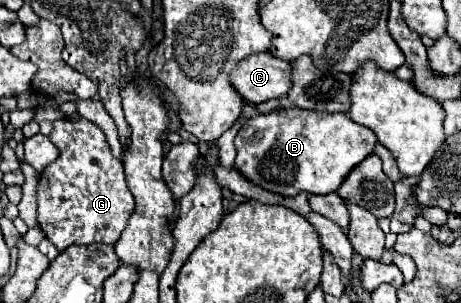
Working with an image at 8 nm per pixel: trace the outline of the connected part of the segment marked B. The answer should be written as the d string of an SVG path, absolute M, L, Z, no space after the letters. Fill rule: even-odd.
M289 106L241 124L235 136L235 168L253 184L283 196L297 196L299 192L329 194L337 192L349 172L373 154L375 144L377 136L369 128L355 124L347 114Z

